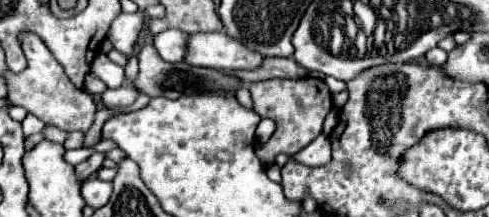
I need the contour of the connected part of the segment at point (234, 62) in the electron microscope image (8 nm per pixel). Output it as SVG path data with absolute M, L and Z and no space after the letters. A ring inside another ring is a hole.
M199 32L187 38L183 62L217 70L245 70L257 68L263 58L239 44L239 40L229 38L225 32Z

